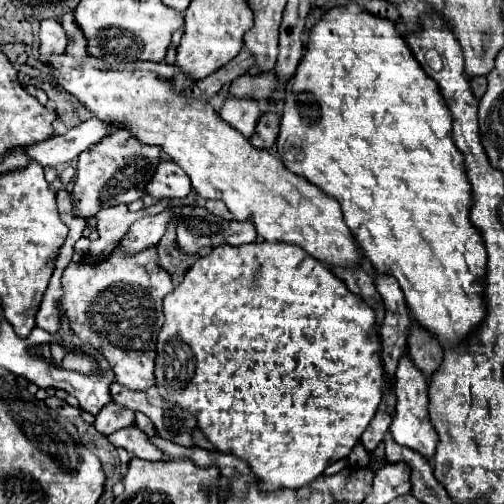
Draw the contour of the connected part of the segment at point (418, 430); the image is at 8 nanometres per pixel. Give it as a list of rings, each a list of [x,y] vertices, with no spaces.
[[[403,354],[395,372],[395,384],[393,384],[393,392],[397,396],[397,412],[391,424],[391,434],[393,440],[397,440],[397,444],[403,444],[419,454],[423,454],[425,458],[431,458],[435,454],[435,446],[437,446],[437,432],[429,420],[427,414],[427,378],[421,374],[419,368],[415,368],[411,356]]]

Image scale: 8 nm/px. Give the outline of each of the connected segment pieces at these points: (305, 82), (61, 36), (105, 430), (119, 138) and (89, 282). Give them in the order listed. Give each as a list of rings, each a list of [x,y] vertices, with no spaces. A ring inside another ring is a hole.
[[[349,2],[347,6],[337,6],[327,10],[321,20],[313,26],[309,32],[309,42],[303,50],[303,58],[297,66],[297,72],[289,80],[285,88],[285,100],[283,100],[283,116],[281,116],[281,130],[277,136],[277,154],[283,160],[285,168],[291,172],[307,178],[311,184],[321,186],[321,190],[329,196],[333,196],[341,204],[341,212],[345,218],[345,224],[357,238],[361,250],[365,252],[365,258],[373,264],[377,272],[387,272],[395,276],[399,282],[405,302],[417,322],[425,326],[429,332],[433,332],[443,344],[453,344],[463,340],[473,328],[477,328],[477,322],[485,318],[485,268],[487,268],[487,252],[483,246],[483,240],[479,232],[471,226],[469,220],[469,180],[463,170],[463,158],[457,146],[451,138],[451,112],[445,106],[445,100],[439,92],[439,86],[435,80],[425,76],[421,64],[417,62],[413,50],[409,50],[405,38],[397,32],[395,22],[389,18],[379,18],[367,10],[361,10],[355,2]]]
[[[47,18],[41,22],[41,30],[39,30],[39,56],[45,60],[45,64],[49,64],[51,56],[57,56],[65,50],[67,44],[67,36],[59,24],[59,20],[55,18]]]
[[[107,404],[105,408],[101,408],[101,412],[95,416],[93,426],[97,428],[97,432],[101,432],[103,436],[109,436],[109,432],[121,430],[131,426],[135,420],[135,412],[121,408],[117,404]]]
[[[117,128],[93,148],[79,154],[77,178],[73,182],[73,214],[77,218],[95,216],[101,208],[113,204],[129,204],[143,196],[143,188],[159,164],[159,146],[141,144],[127,128]]]
[[[115,248],[105,260],[91,260],[81,258],[81,262],[71,262],[61,278],[63,284],[63,296],[59,302],[59,316],[67,318],[71,324],[71,330],[89,346],[93,346],[97,352],[101,352],[113,374],[115,380],[133,390],[145,390],[155,384],[153,376],[153,360],[155,360],[155,342],[157,334],[163,324],[163,312],[161,302],[163,298],[173,292],[173,276],[165,272],[157,262],[157,248],[145,248],[139,254],[123,252],[121,248]]]

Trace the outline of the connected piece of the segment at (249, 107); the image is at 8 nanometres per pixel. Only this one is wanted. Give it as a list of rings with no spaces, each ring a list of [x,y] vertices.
[[[225,100],[219,116],[231,124],[235,130],[245,134],[247,138],[253,134],[253,126],[261,116],[261,108],[255,100]]]

